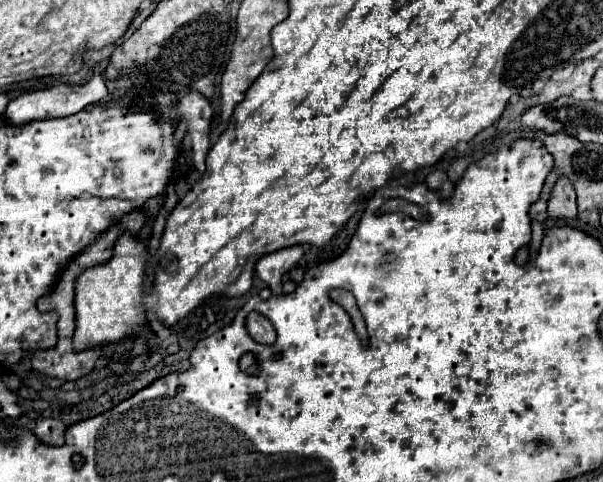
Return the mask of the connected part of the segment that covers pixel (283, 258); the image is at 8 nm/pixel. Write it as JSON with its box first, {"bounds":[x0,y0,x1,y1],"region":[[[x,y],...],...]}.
{"bounds":[255,245,303,283],"region":[[[299,245],[281,249],[277,253],[261,257],[261,261],[257,261],[257,265],[255,265],[255,273],[261,281],[267,283],[267,269],[285,269],[285,271],[295,269],[299,265],[301,257],[303,257],[303,249]]]}

